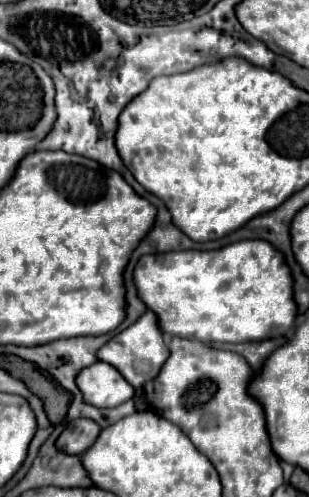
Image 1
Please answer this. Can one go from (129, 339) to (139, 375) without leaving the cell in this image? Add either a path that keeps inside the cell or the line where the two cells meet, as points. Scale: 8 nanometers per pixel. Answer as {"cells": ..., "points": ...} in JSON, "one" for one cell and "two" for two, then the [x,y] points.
{"cells":"one","points":[[137,358]]}

